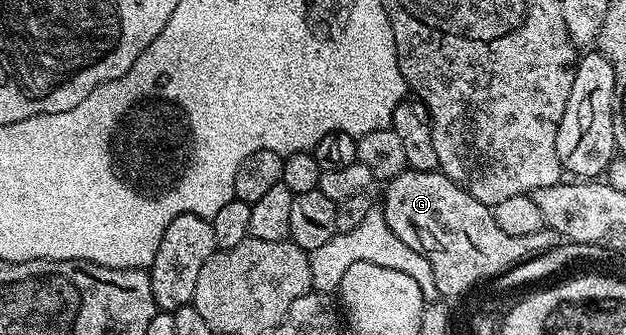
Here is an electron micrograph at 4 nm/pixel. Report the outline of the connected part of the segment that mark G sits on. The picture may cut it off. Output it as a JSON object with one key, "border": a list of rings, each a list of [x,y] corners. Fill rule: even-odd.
{"border":[[[405,169],[403,173],[384,183],[385,199],[379,203],[379,209],[385,215],[387,228],[407,244],[407,248],[415,248],[431,264],[431,272],[435,272],[435,288],[439,288],[441,298],[457,298],[465,294],[476,282],[484,278],[496,279],[502,274],[509,262],[517,261],[517,258],[529,256],[535,258],[540,254],[548,252],[549,249],[559,245],[559,236],[554,230],[548,228],[539,232],[530,232],[528,236],[510,236],[507,232],[499,229],[495,224],[495,216],[492,209],[485,206],[475,196],[471,196],[463,188],[456,186],[440,169],[435,170],[410,170]]]}

